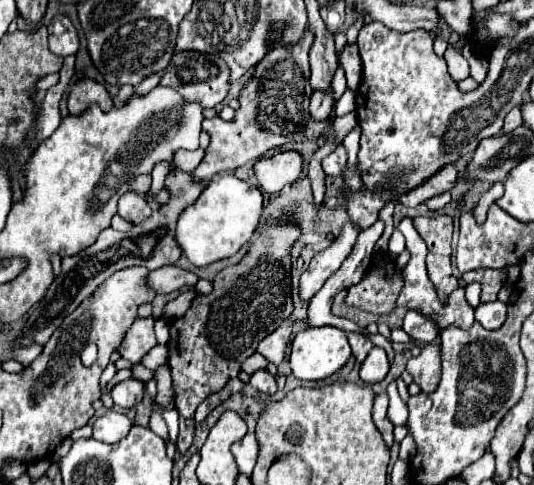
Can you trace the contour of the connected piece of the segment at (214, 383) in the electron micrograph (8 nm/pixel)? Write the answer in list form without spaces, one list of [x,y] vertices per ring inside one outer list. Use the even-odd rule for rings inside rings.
[[[287,217],[285,223],[267,223],[261,231],[261,235],[251,241],[249,253],[231,267],[225,267],[217,273],[213,279],[213,291],[209,295],[197,295],[189,307],[189,311],[173,319],[169,323],[171,339],[167,343],[169,349],[169,369],[173,379],[173,391],[175,391],[175,409],[179,411],[179,437],[177,437],[177,449],[179,453],[185,453],[189,445],[193,443],[193,431],[195,431],[195,409],[203,403],[205,397],[211,393],[217,393],[227,385],[229,379],[237,377],[241,363],[251,357],[257,351],[259,341],[263,341],[269,333],[273,333],[279,325],[283,325],[291,311],[291,247],[299,239],[301,231],[295,221],[295,217]]]

